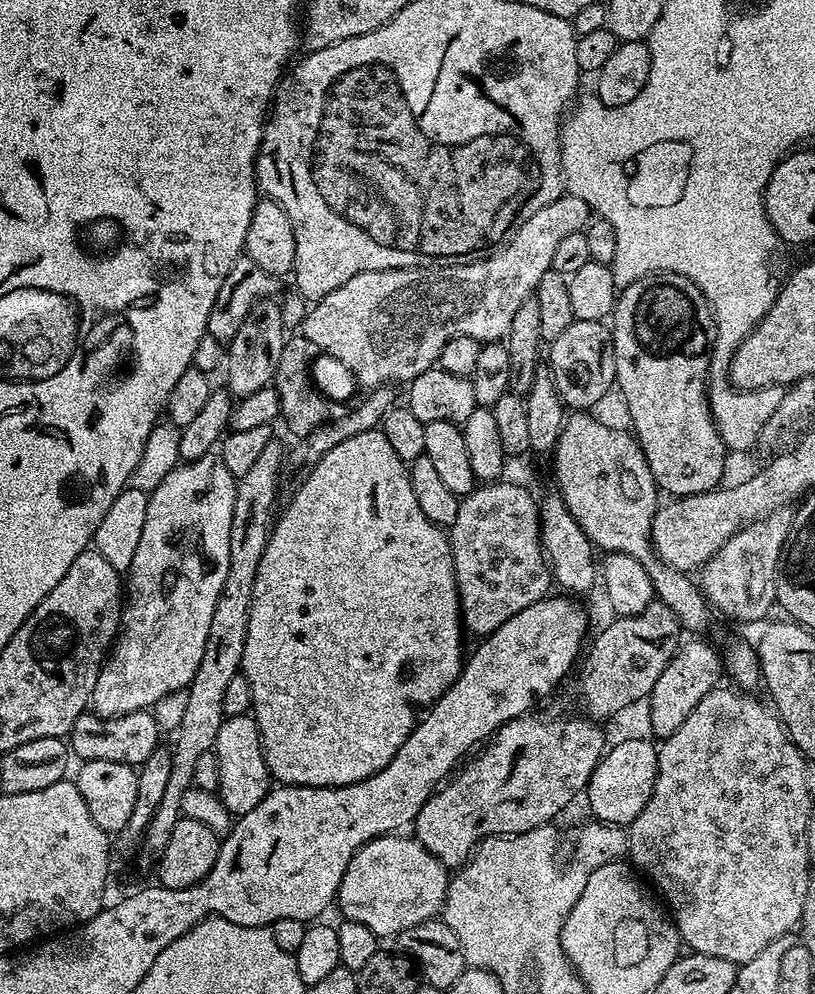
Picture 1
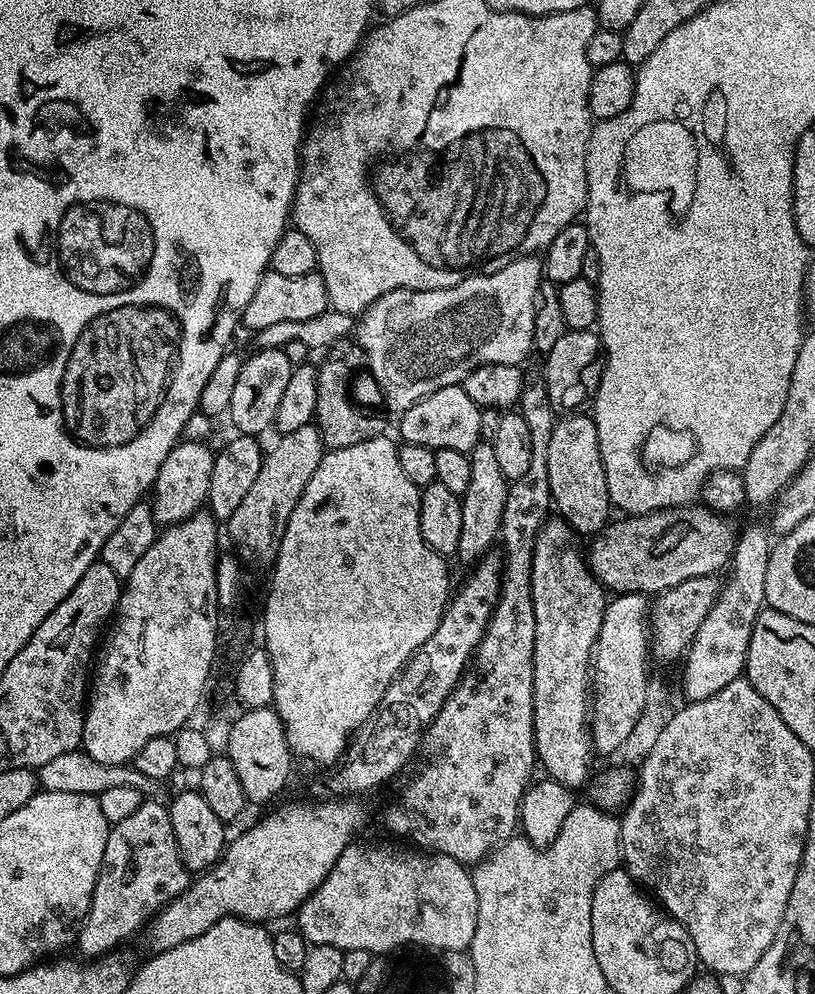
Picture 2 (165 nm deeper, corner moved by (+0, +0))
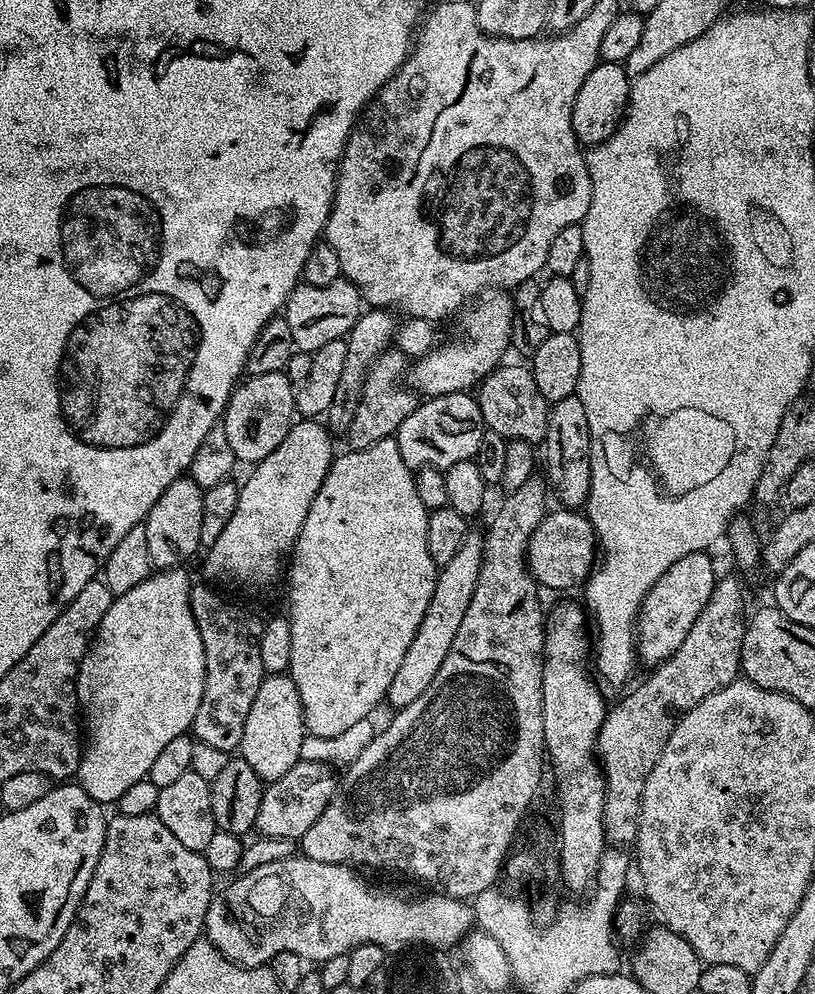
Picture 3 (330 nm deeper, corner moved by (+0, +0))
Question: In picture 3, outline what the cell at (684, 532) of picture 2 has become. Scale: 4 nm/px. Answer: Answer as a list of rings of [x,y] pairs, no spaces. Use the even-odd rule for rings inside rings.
[[[557,507],[542,518],[534,530],[530,545],[530,571],[541,589],[576,588],[590,575],[590,566],[598,560],[596,529],[588,522],[587,515],[579,511]]]

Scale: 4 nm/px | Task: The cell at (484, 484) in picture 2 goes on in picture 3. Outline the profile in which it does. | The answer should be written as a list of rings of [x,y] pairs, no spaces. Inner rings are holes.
[[[472,530],[462,546],[458,546],[458,554],[454,554],[454,558],[437,571],[434,594],[430,594],[430,606],[426,606],[422,626],[418,626],[418,634],[414,634],[414,642],[410,642],[410,650],[406,650],[406,658],[402,658],[402,666],[398,666],[398,671],[394,673],[394,682],[390,682],[386,700],[389,705],[393,704],[393,709],[410,706],[410,702],[418,699],[426,686],[434,682],[434,674],[438,674],[446,654],[450,654],[450,646],[458,634],[458,626],[462,626],[462,617],[470,606],[470,598],[474,598],[474,586],[478,586],[483,557],[484,536]]]

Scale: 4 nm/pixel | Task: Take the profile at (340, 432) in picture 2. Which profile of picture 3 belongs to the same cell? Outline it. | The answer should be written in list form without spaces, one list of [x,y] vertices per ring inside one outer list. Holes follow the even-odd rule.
[[[395,346],[389,347],[388,351],[382,353],[379,360],[372,365],[368,382],[364,386],[360,409],[354,414],[354,422],[346,433],[349,449],[369,448],[374,446],[374,442],[395,437],[398,426],[402,426],[402,422],[406,422],[406,418],[414,414],[418,396],[406,383],[406,373],[409,368],[410,358]]]

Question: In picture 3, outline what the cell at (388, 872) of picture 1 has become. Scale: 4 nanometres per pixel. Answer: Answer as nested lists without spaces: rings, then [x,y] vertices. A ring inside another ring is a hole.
[[[303,854],[295,855],[285,860],[268,860],[213,895],[204,919],[206,940],[208,936],[207,943],[217,948],[227,960],[244,968],[262,968],[274,958],[274,954],[293,952],[306,962],[323,962],[346,956],[360,944],[380,944],[386,950],[397,946],[459,945],[473,931],[474,912],[463,900],[443,894],[416,896],[411,900],[384,888],[372,889],[360,877],[363,875],[347,864],[331,864]]]

